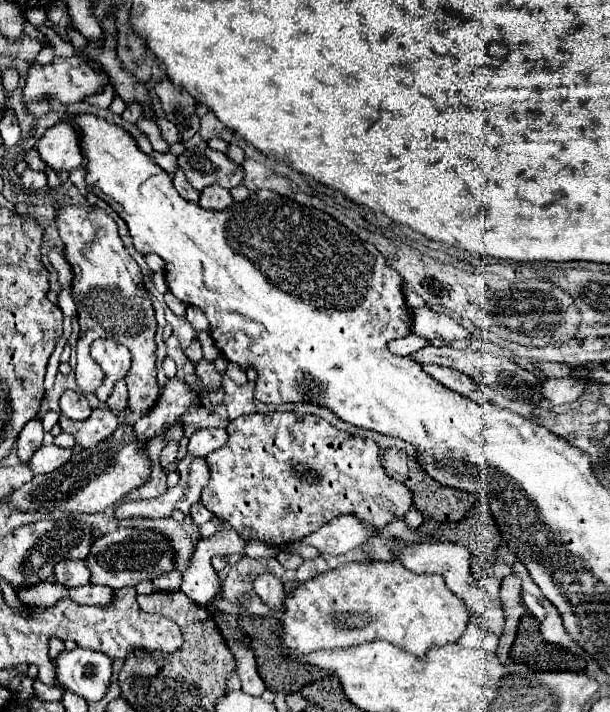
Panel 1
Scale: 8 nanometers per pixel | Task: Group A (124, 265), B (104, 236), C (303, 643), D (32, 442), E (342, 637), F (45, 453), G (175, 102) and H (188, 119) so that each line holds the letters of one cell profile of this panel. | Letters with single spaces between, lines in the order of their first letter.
A B
C E
D
F
G H

